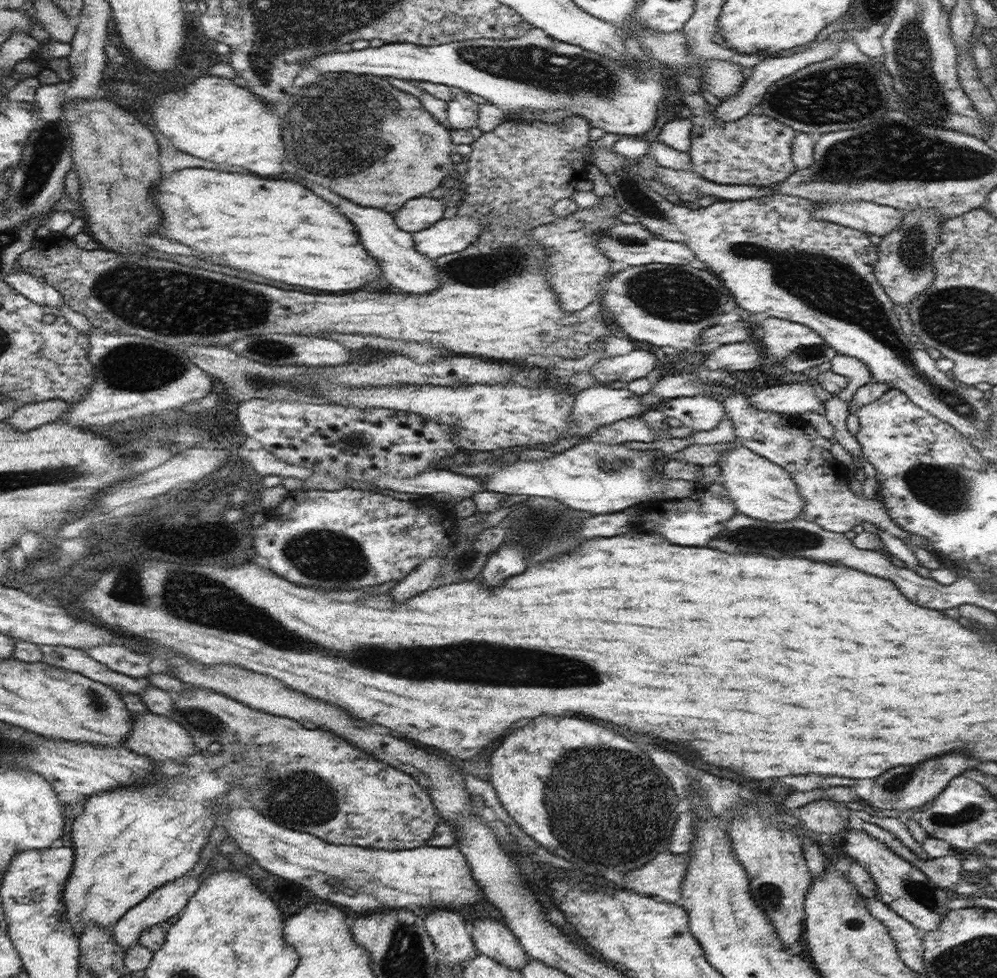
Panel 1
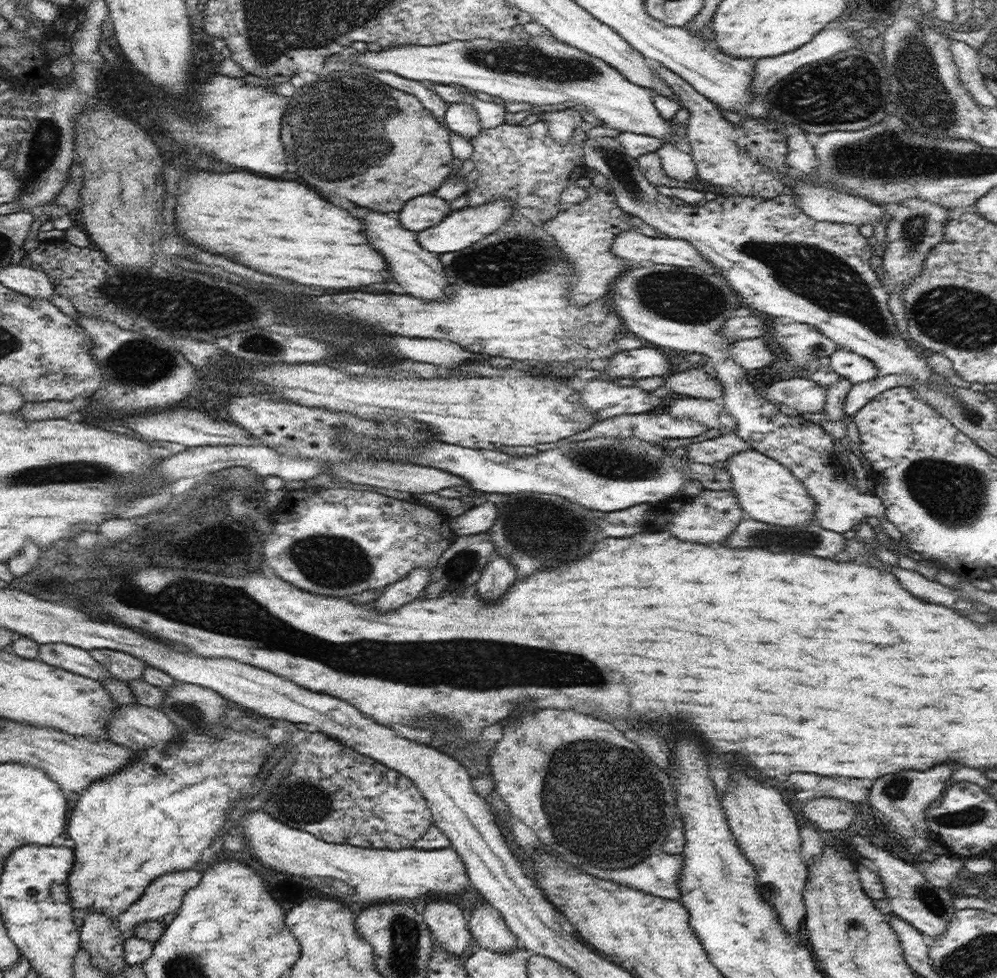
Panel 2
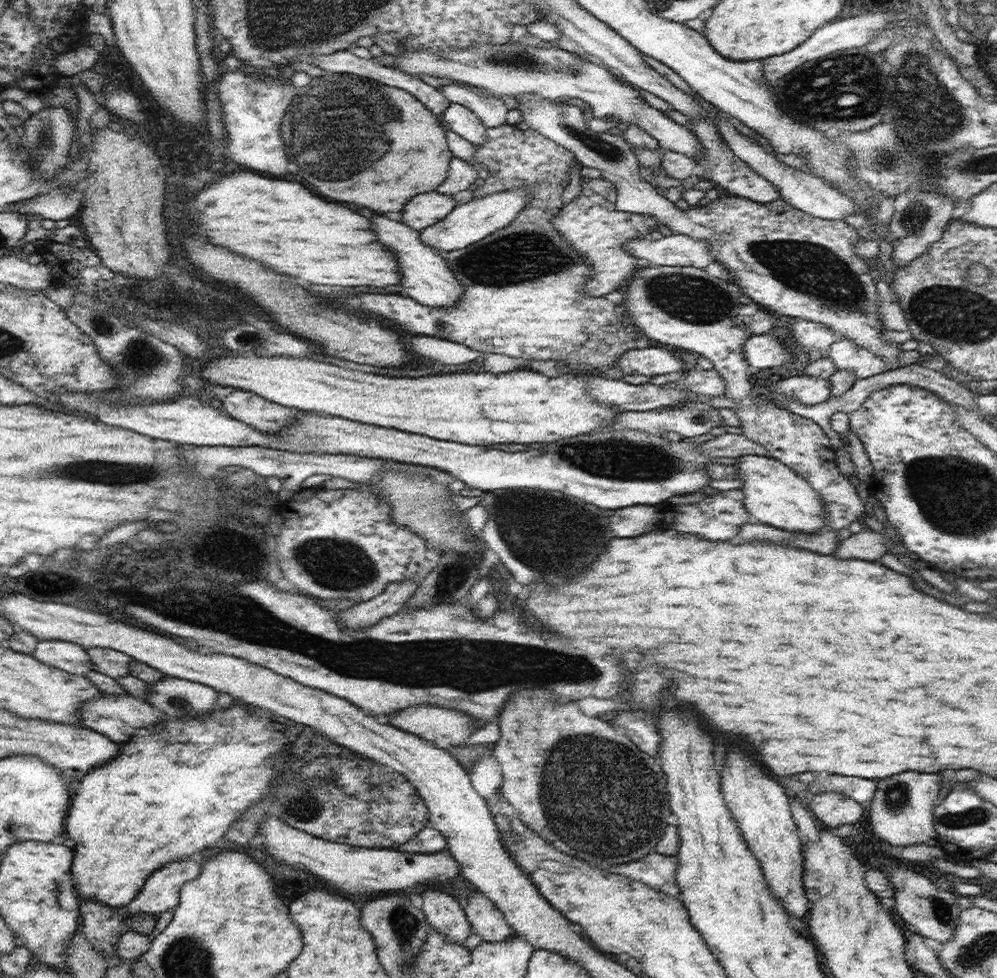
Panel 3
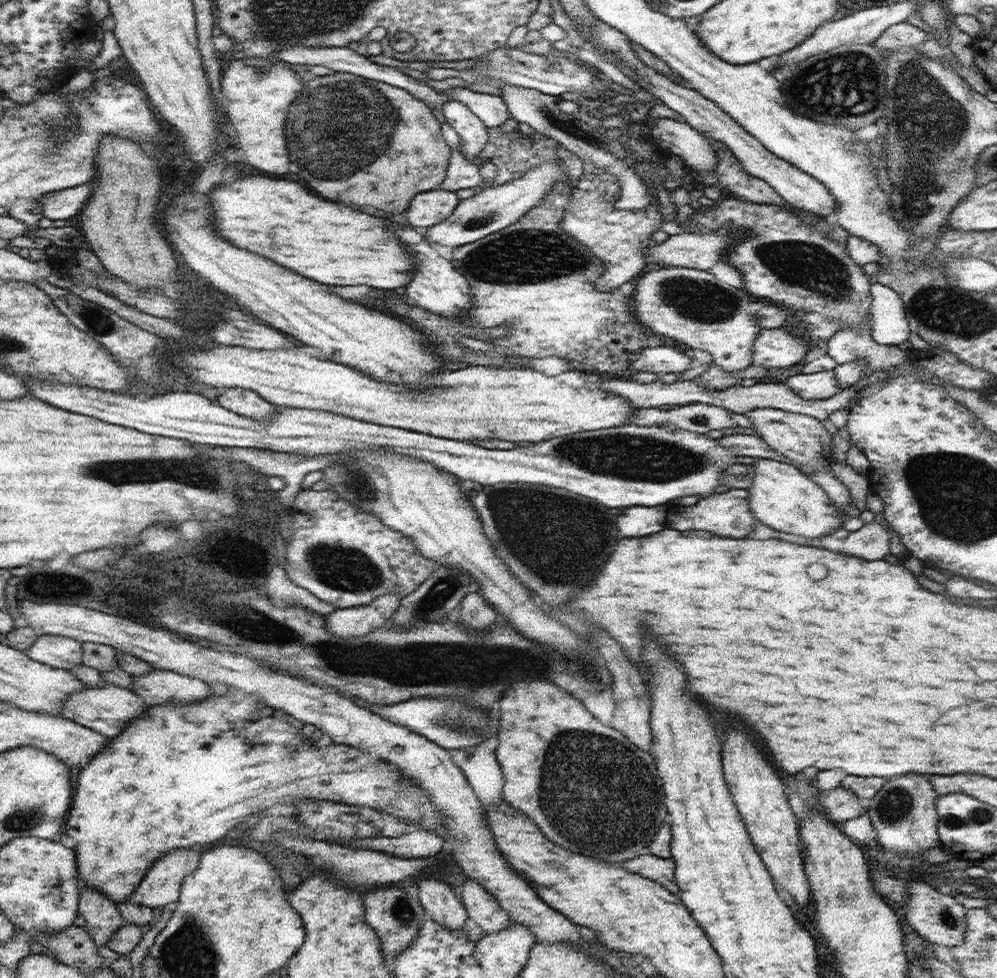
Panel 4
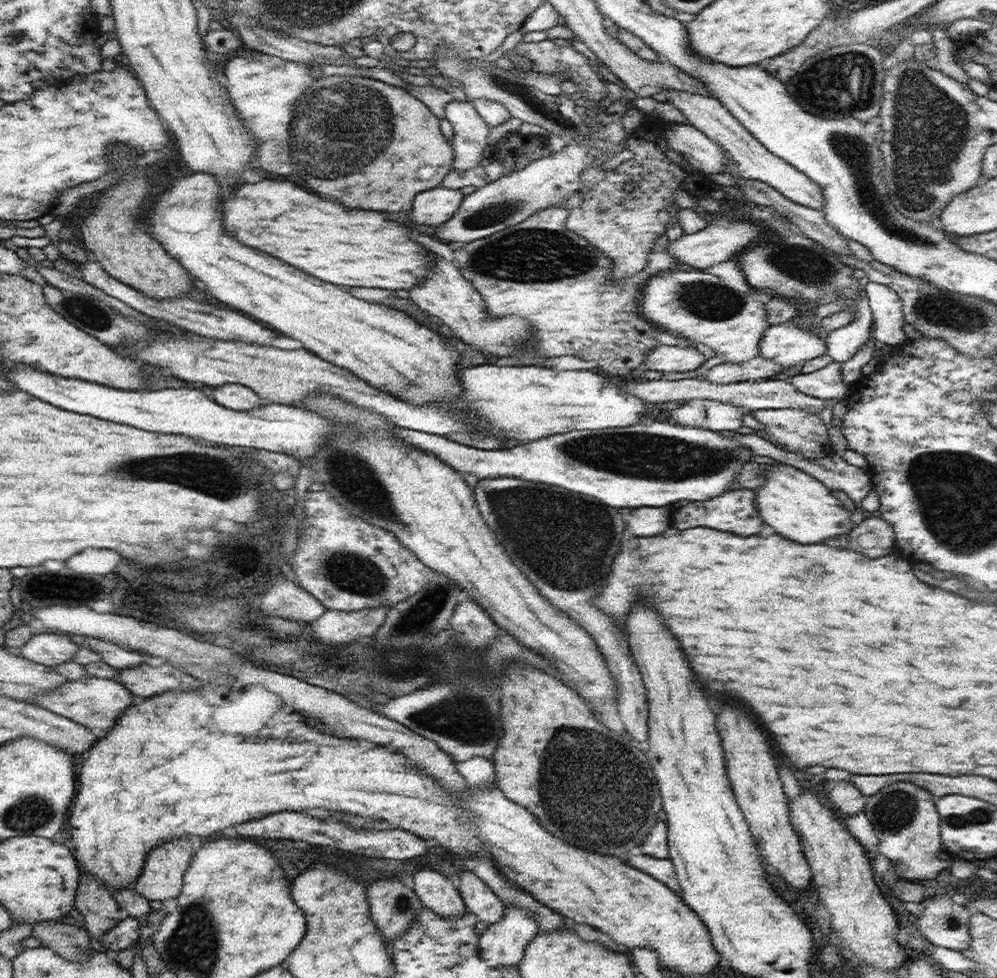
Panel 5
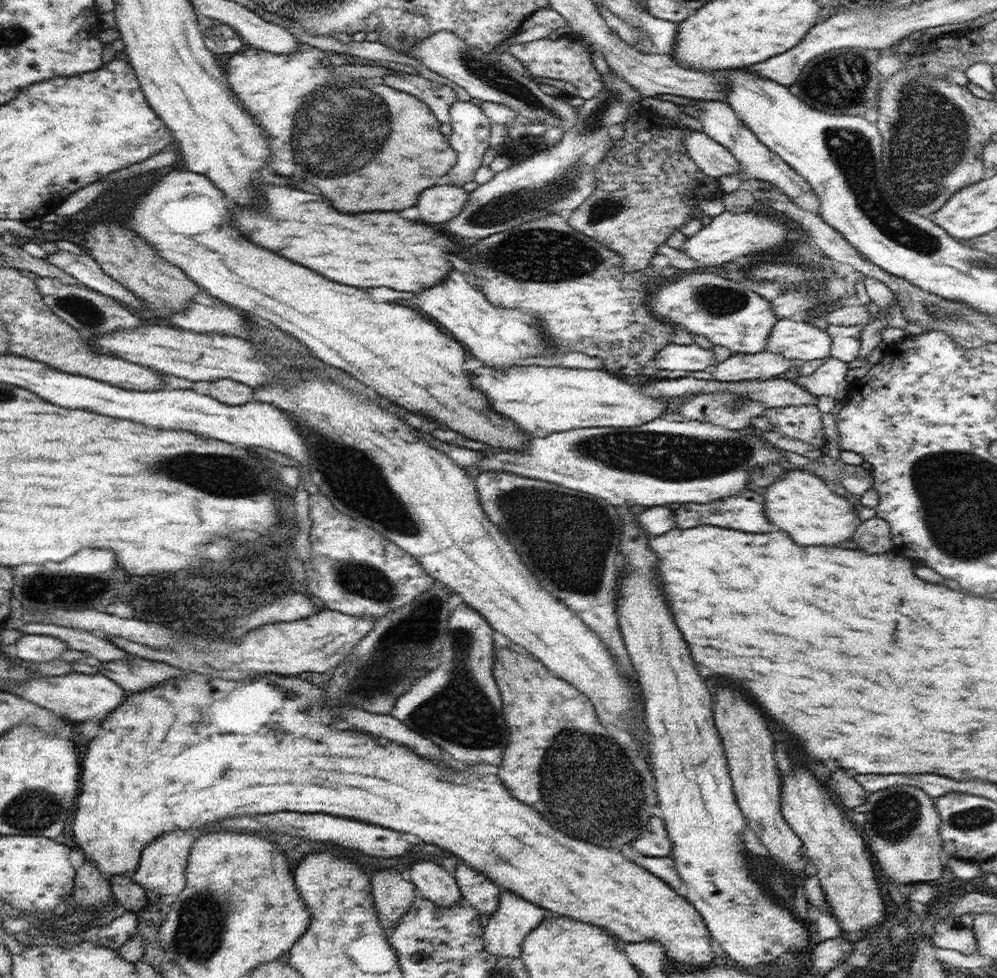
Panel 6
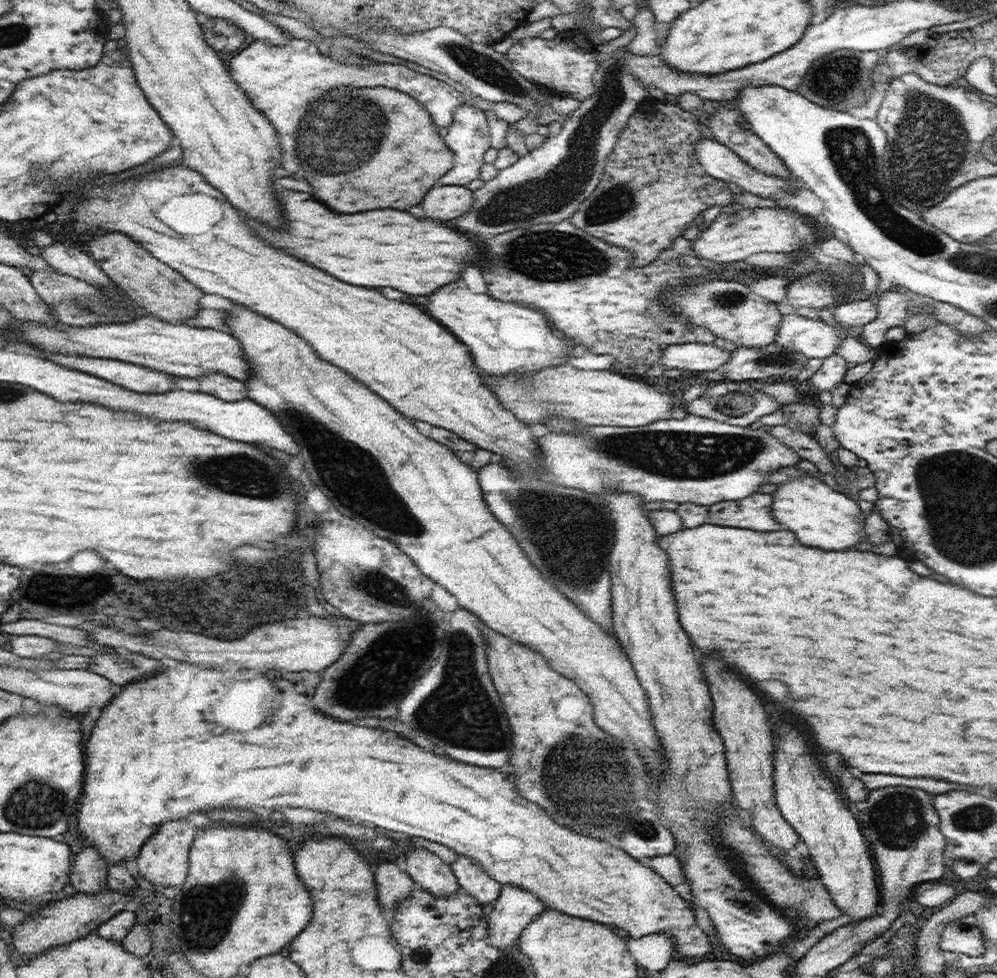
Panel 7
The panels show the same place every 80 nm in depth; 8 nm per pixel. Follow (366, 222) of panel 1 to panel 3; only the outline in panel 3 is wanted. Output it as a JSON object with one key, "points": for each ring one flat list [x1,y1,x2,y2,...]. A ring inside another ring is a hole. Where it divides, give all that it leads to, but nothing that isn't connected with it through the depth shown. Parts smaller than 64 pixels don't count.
{"points":[[372,216,370,220,372,220,372,226,378,234,378,240,384,242,398,258,398,264,402,270,400,284,410,298,418,300,424,306,452,306,460,300,463,293,462,283,454,278,454,274,448,268,448,263,436,250,432,250,430,246,420,242,420,238,418,238,420,232,408,228,402,222,390,220,386,216]]}

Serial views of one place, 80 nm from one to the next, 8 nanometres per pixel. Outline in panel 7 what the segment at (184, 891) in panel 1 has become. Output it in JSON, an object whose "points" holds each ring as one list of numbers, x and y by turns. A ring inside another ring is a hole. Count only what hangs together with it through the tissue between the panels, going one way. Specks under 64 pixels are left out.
{"points":[[187,820,162,823,160,828,144,843,137,856,139,876,157,889,178,888,186,882,189,867,189,850,197,826]]}

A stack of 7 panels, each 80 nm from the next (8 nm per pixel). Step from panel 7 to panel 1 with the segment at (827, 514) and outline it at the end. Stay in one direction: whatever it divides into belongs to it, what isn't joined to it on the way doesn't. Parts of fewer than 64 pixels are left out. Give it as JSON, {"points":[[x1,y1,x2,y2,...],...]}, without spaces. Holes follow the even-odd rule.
{"points":[[744,445,726,449,717,465,721,470,721,484,738,512,751,519,768,522,788,522,802,516,805,500,798,492,794,479,782,466,752,452]]}

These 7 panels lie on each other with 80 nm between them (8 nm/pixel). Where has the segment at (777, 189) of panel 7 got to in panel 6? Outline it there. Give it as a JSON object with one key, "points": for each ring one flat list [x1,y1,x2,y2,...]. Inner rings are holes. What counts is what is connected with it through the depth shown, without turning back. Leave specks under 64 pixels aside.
{"points":[[692,130,683,138,683,143,687,155,704,174,720,179,741,173,734,155,705,133]]}

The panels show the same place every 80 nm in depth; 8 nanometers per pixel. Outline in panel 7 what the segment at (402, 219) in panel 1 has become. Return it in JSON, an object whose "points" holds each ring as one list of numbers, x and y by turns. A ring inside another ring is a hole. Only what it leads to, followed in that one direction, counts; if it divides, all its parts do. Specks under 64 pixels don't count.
{"points":[[434,186,422,200,424,214,432,220,452,220,468,212,474,204,474,192,466,186]]}

